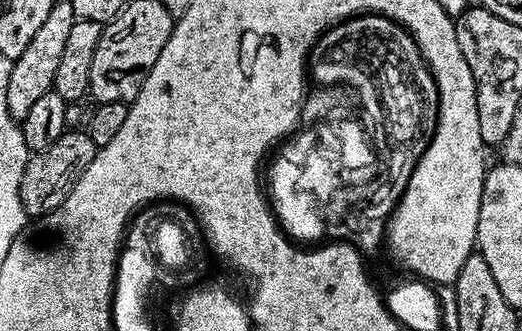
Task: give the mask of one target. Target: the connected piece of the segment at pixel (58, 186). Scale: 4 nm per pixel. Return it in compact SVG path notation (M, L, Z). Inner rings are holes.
M67 130L47 150L34 152L23 170L23 182L19 182L19 198L23 202L26 217L40 218L51 214L71 194L75 182L91 166L98 148L83 130Z

